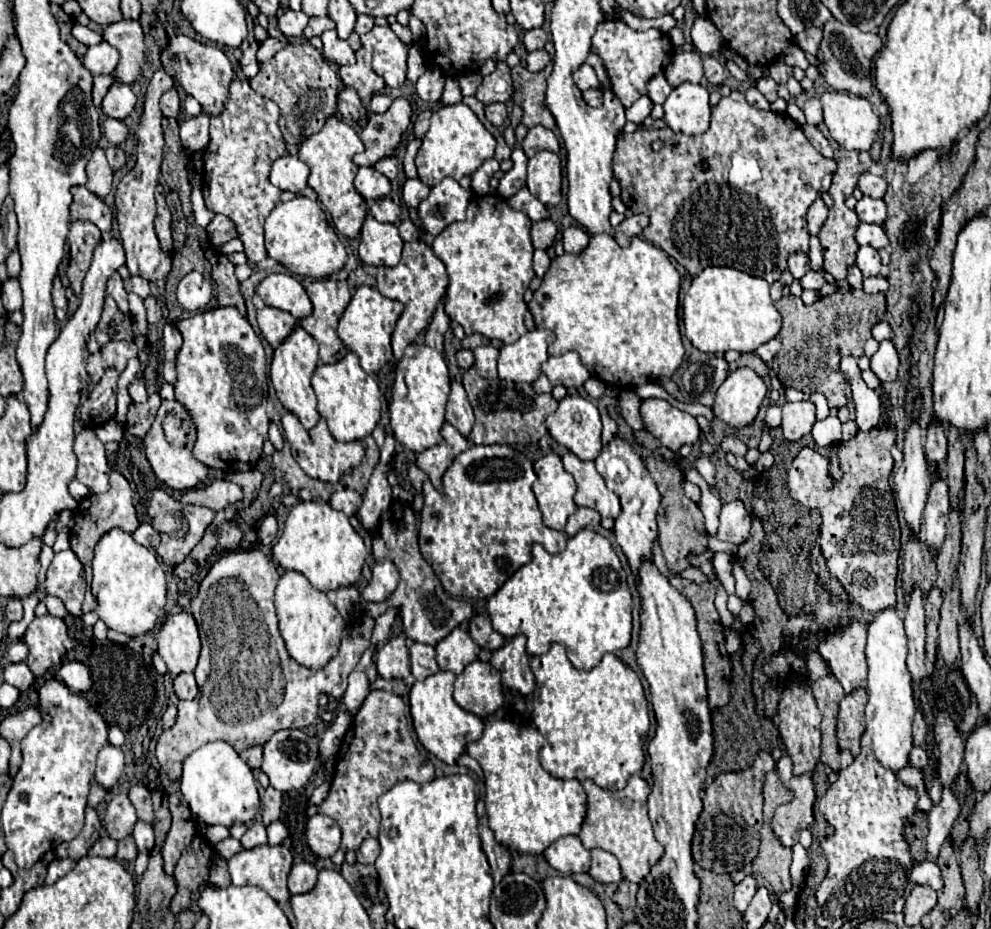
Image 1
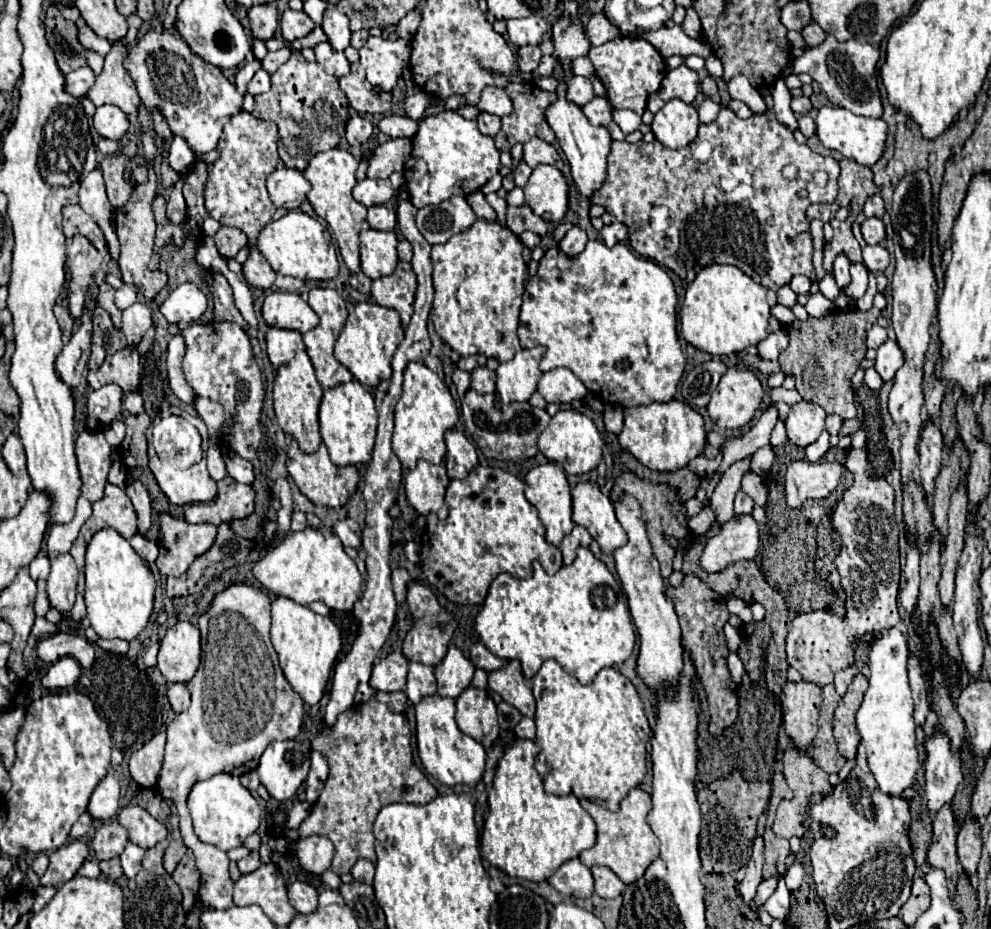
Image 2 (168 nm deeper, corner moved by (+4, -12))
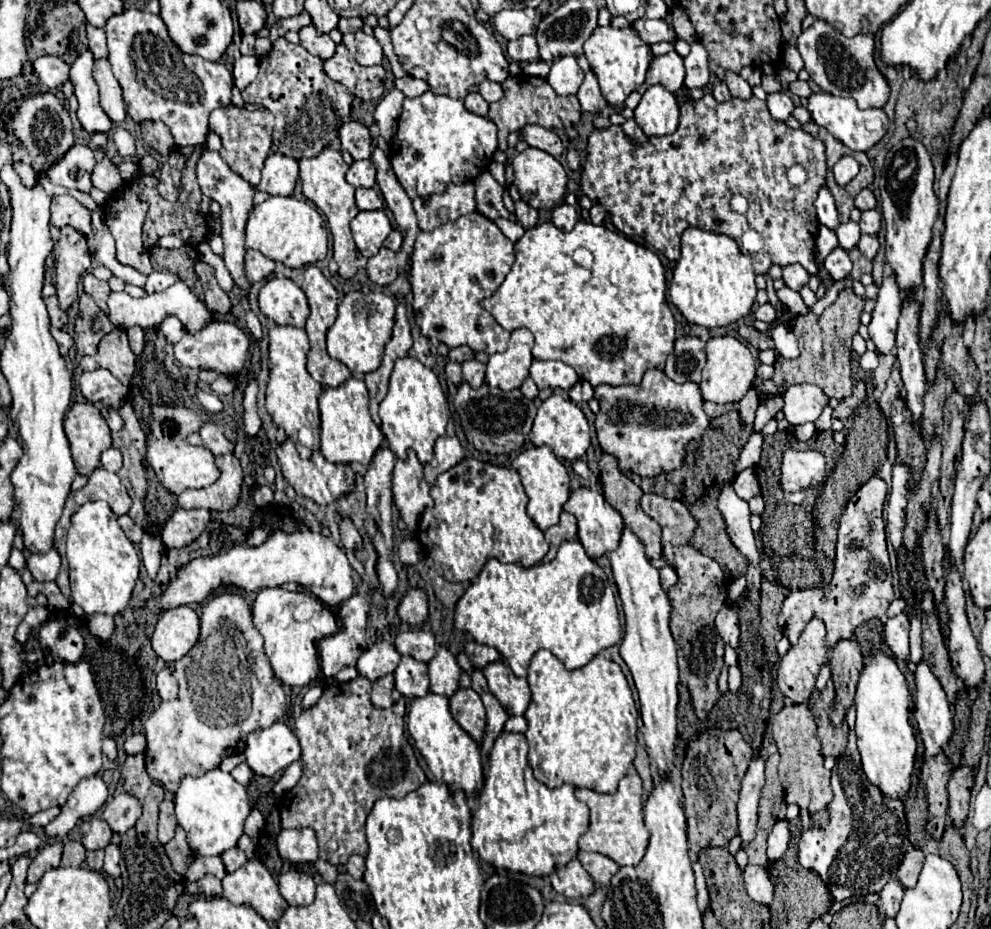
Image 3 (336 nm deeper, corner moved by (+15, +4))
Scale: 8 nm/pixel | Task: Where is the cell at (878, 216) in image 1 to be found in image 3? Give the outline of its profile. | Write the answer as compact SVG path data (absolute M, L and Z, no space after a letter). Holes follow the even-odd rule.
M865 210L859 222L861 234L877 234L881 228L881 214L877 210Z

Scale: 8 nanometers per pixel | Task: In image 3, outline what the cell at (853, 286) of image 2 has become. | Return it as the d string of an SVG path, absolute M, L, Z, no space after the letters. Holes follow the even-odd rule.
M835 248L825 258L825 268L831 274L831 278L837 282L837 280L843 280L843 278L849 276L849 272L851 272L851 260L849 260L849 256L847 256L847 252L843 248Z

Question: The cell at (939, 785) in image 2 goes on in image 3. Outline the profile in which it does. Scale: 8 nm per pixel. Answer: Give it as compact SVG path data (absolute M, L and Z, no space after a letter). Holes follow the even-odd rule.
M925 660L915 670L915 718L925 744L925 756L935 756L953 734L953 708Z

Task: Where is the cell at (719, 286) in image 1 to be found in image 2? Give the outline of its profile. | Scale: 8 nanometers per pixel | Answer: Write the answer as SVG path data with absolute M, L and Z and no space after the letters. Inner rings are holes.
M712 264L700 270L690 282L680 308L682 338L712 356L724 356L760 344L770 334L768 320L770 306L766 304L766 290L736 266Z

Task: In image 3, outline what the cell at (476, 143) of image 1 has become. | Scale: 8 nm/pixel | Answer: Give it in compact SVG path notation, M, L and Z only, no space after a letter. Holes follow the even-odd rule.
M429 90L405 100L397 122L399 130L391 144L389 158L399 184L411 200L441 194L451 182L473 182L489 168L497 150L497 126L489 118L469 112L463 100L435 96Z

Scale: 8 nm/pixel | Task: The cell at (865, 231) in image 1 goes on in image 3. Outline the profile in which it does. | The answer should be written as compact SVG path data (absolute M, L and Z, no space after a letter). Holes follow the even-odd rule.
M863 234L861 240L859 240L859 250L861 250L861 254L863 254L865 258L873 260L875 254L877 254L877 250L879 250L879 240L877 240L877 236L867 236L867 234Z

